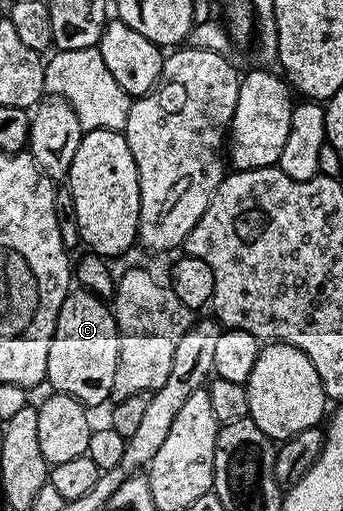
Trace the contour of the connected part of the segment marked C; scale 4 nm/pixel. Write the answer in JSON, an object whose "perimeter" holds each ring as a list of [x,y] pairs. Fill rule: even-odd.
{"perimeter":[[[70,289],[69,295],[63,300],[63,308],[59,308],[59,316],[55,324],[55,332],[51,347],[47,354],[46,381],[56,393],[69,395],[87,408],[94,408],[103,402],[110,401],[110,392],[115,382],[115,369],[119,356],[119,340],[117,321],[113,318],[110,303],[104,298],[96,298],[89,290]]]}

